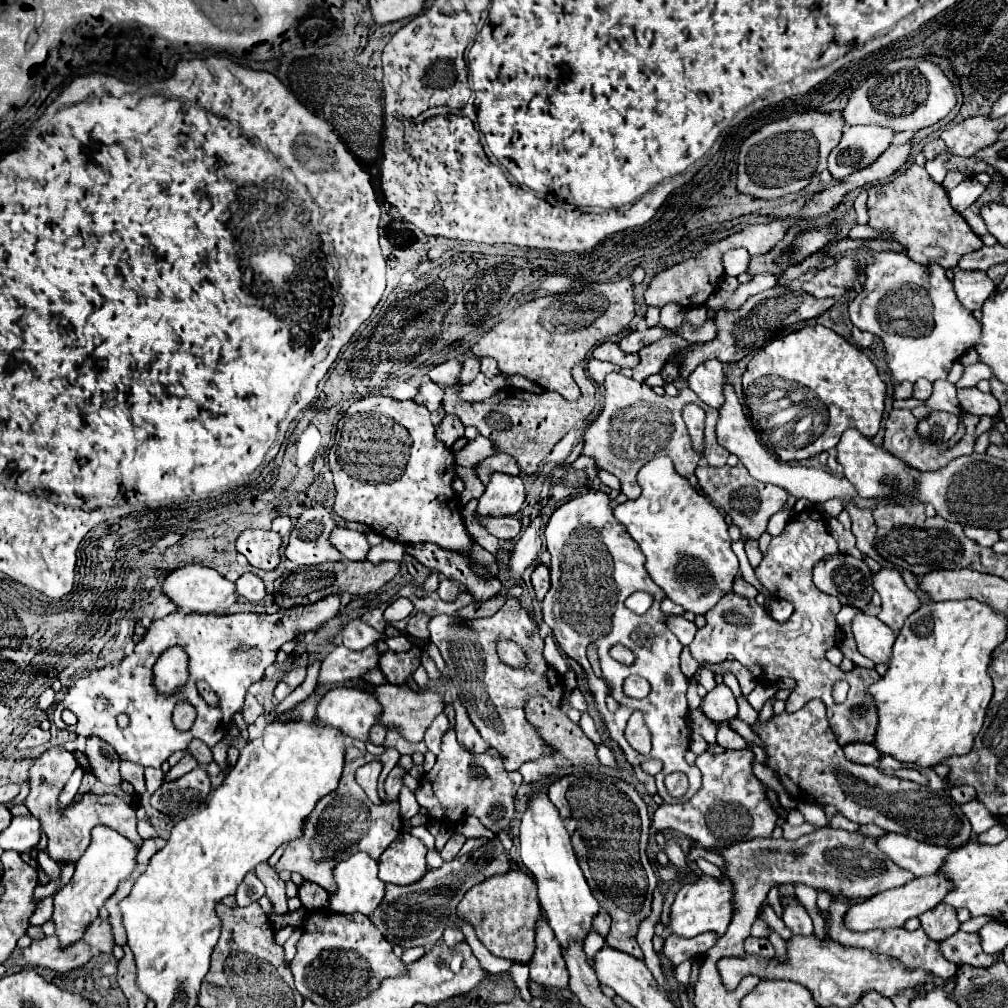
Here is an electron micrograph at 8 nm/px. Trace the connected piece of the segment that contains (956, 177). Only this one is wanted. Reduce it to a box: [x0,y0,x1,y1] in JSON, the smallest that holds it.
[943,170,971,190]

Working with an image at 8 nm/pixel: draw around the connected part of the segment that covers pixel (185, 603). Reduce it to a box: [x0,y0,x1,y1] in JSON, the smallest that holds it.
[163,564,237,616]

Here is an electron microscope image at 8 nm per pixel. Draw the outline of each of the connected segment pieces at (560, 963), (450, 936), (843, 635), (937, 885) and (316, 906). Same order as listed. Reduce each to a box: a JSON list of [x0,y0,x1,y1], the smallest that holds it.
[[531,914,567,988],[443,928,465,948],[837,624,875,668],[843,874,951,932],[299,882,329,910]]

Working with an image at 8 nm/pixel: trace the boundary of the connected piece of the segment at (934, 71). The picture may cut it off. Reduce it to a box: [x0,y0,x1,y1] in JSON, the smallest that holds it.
[843,58,955,132]

